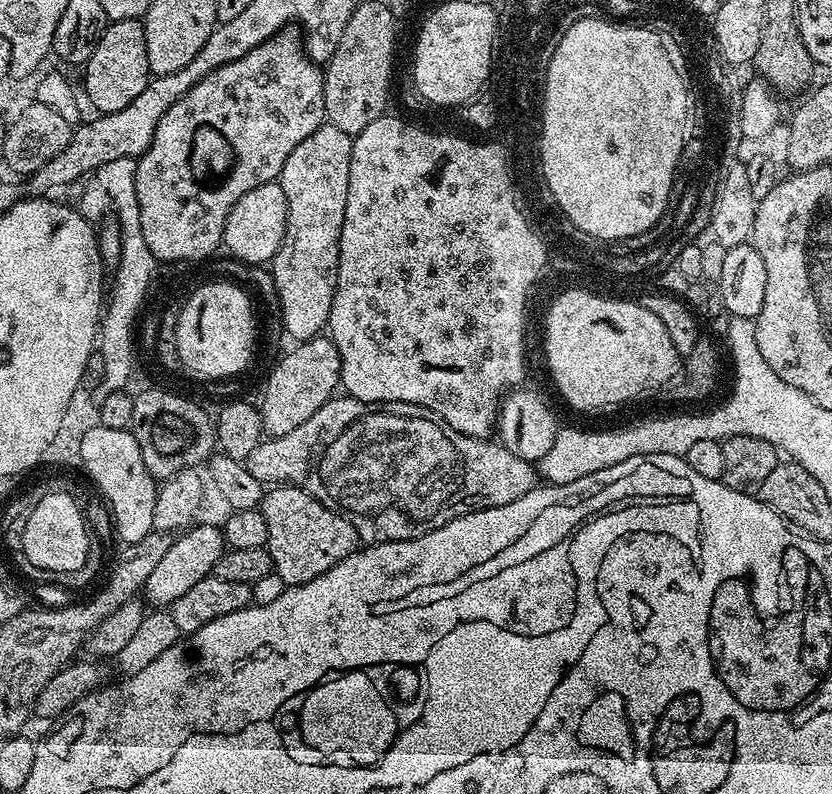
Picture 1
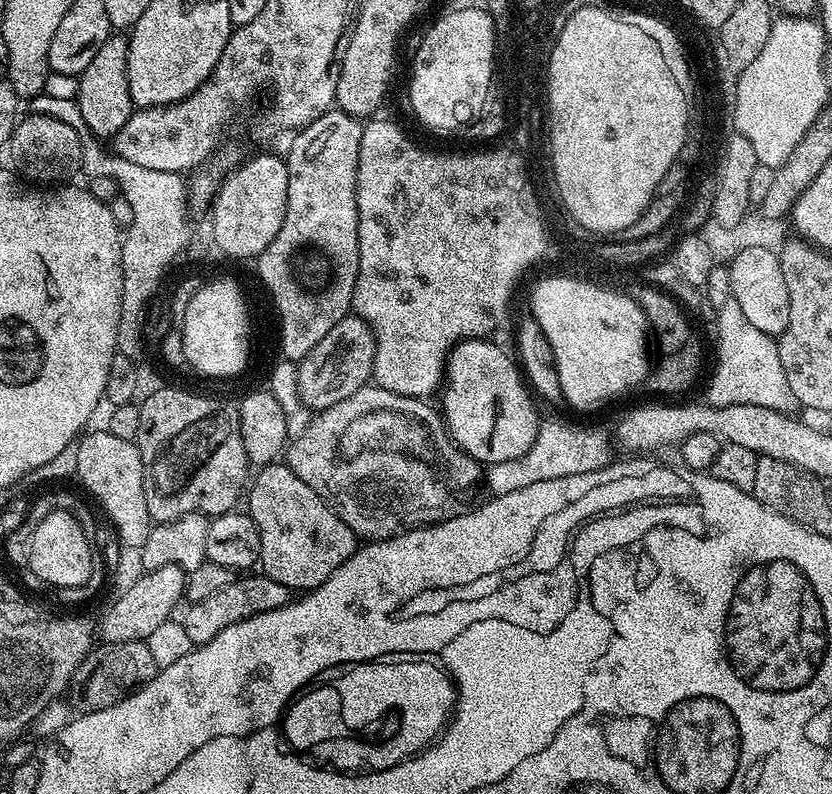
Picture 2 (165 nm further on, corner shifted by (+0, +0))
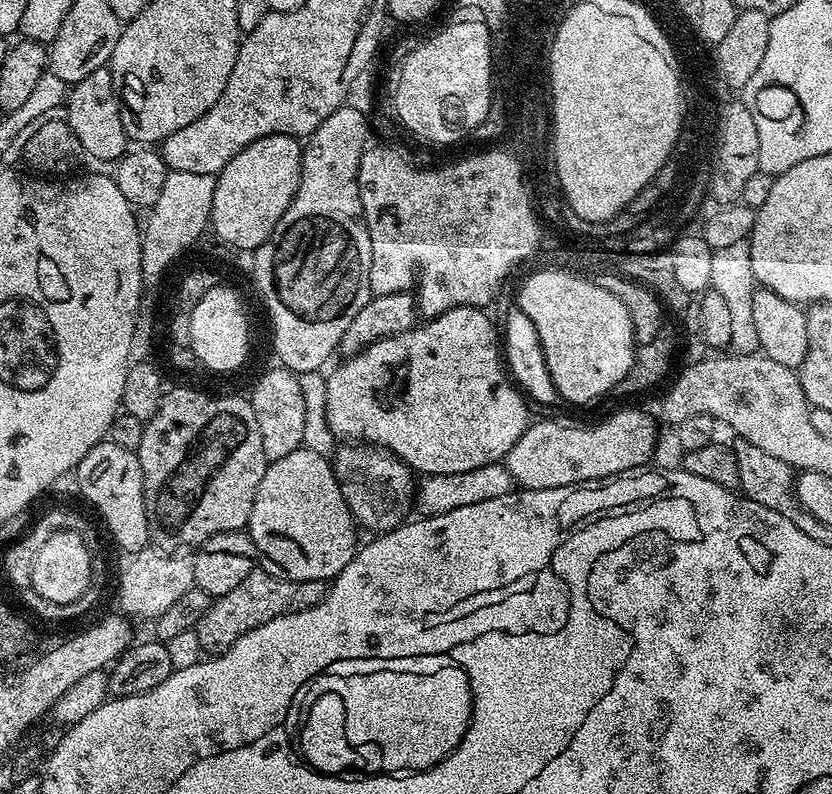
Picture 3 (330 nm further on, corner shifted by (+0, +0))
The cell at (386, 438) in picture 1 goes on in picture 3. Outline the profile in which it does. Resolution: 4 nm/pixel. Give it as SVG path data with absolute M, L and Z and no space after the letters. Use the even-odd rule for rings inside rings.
M344 442L331 457L332 468L336 472L336 481L346 498L346 506L352 511L352 519L361 529L369 528L372 534L392 532L409 519L408 511L413 511L414 497L418 487L417 477L404 461L386 448L373 446L367 442Z

